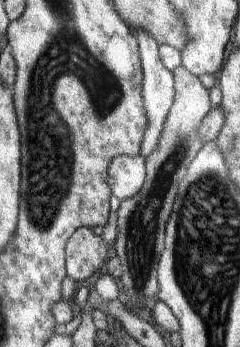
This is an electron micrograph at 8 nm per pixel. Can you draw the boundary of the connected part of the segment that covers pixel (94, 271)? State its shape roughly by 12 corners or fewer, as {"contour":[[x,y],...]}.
{"contour":[[80,227],[65,244],[67,275],[78,285],[98,275],[106,241]]}

